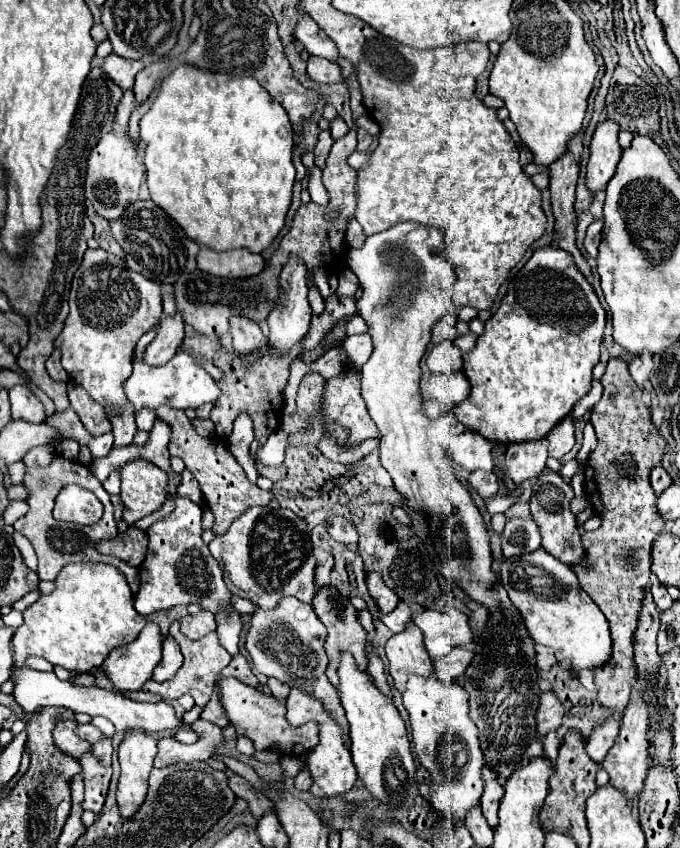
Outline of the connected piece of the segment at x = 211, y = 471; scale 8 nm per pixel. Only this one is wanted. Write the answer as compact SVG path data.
M159 406L157 408L157 418L165 420L171 426L169 454L179 456L185 462L187 470L197 478L197 482L201 486L201 492L203 492L203 498L205 498L205 504L211 508L211 512L215 516L215 524L213 524L211 530L217 536L227 532L231 522L237 516L241 516L247 508L251 508L251 506L267 506L271 502L273 494L269 490L261 490L257 484L247 480L245 470L241 468L241 464L231 454L227 442L219 440L217 436L209 436L209 438L199 436L195 432L191 420L185 416L185 410Z

